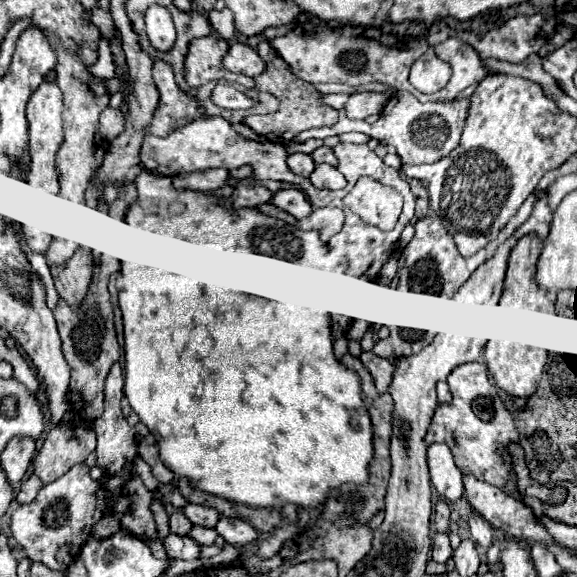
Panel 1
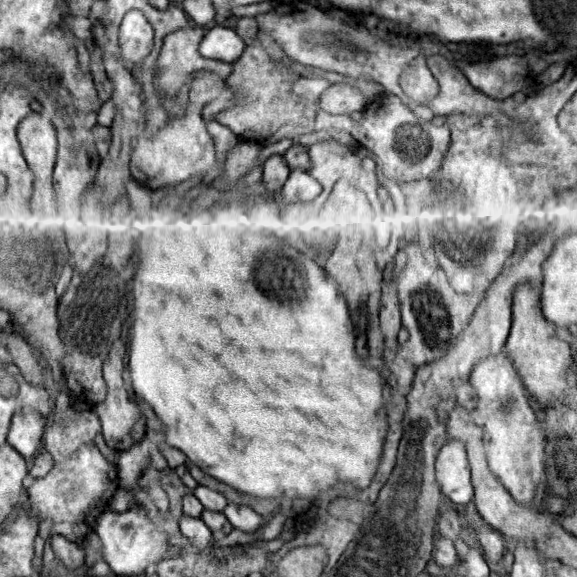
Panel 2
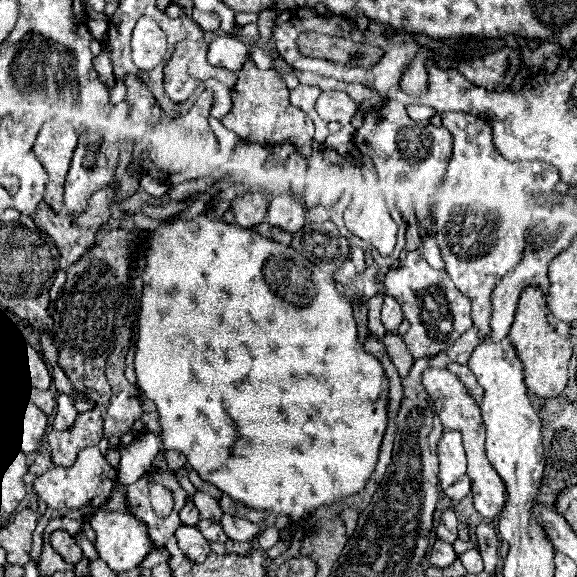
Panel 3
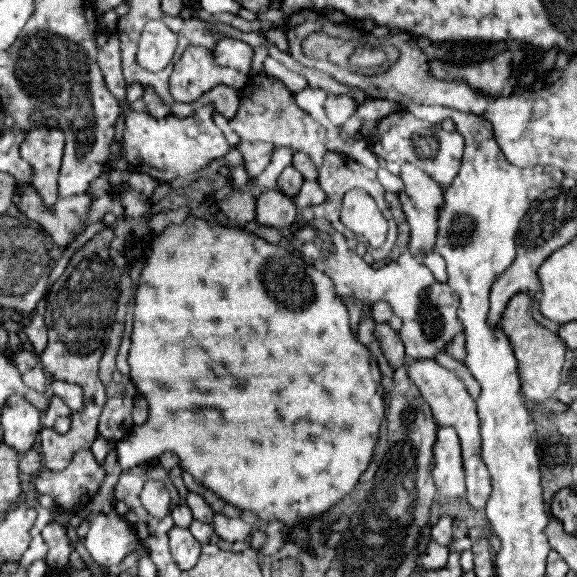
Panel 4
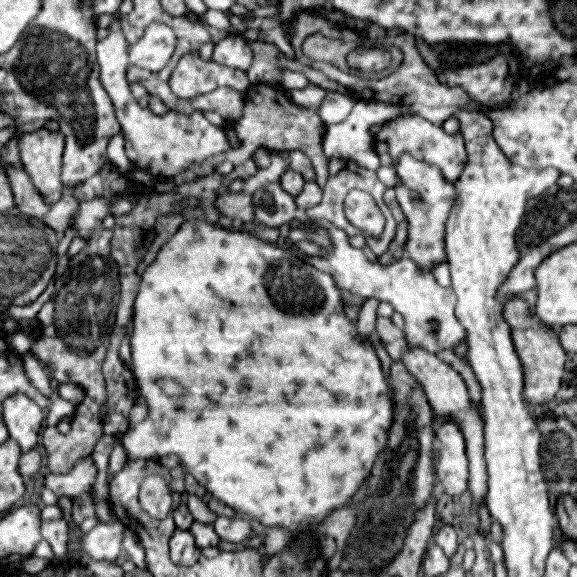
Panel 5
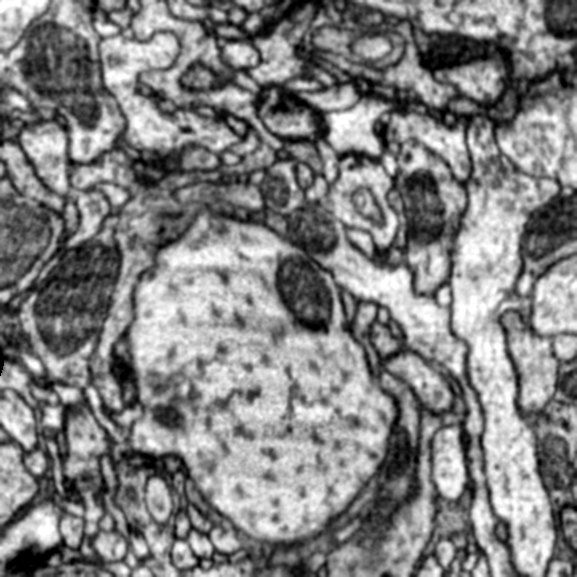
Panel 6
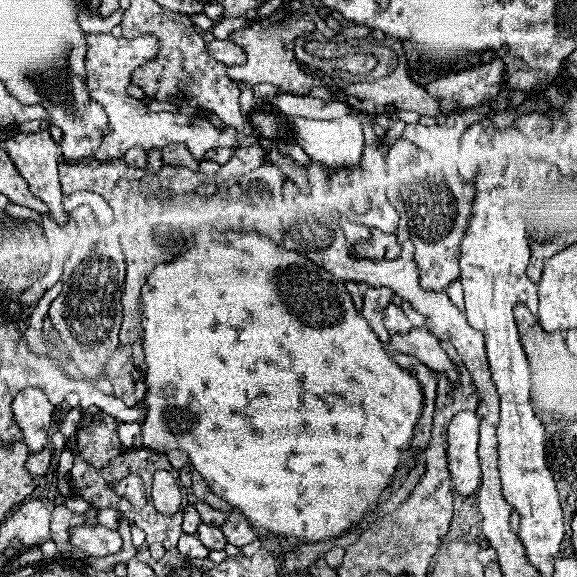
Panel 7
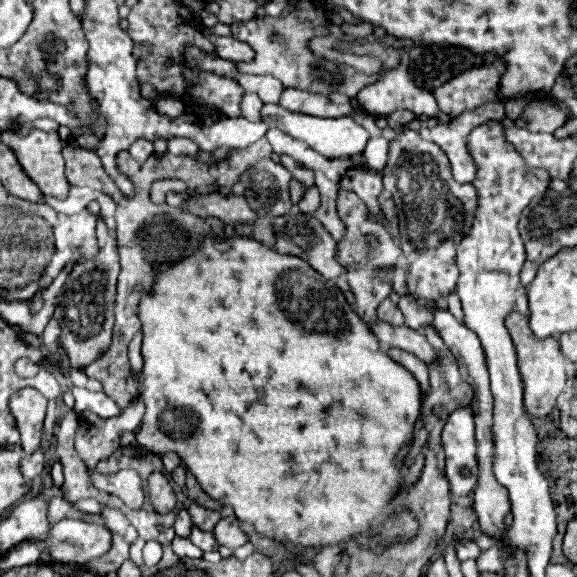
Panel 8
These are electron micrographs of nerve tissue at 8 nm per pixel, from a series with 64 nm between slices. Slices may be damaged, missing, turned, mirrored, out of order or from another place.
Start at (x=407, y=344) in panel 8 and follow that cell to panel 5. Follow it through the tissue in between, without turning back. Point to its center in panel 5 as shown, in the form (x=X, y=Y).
(x=444, y=387)

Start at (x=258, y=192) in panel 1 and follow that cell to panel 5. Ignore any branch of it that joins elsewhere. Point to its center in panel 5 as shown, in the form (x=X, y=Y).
(x=239, y=207)

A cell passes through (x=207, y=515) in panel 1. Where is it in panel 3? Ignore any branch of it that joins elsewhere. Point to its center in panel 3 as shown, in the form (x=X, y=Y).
(x=209, y=509)

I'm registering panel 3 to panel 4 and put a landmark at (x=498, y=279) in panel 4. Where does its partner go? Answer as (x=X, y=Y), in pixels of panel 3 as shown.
(x=506, y=281)

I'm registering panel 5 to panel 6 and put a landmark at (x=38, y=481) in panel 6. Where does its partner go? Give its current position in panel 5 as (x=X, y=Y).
(x=28, y=482)

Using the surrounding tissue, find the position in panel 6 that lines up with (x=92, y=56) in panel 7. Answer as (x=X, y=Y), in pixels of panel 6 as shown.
(x=103, y=54)

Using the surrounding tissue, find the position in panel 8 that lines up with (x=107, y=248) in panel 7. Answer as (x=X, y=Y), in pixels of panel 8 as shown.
(x=101, y=253)

